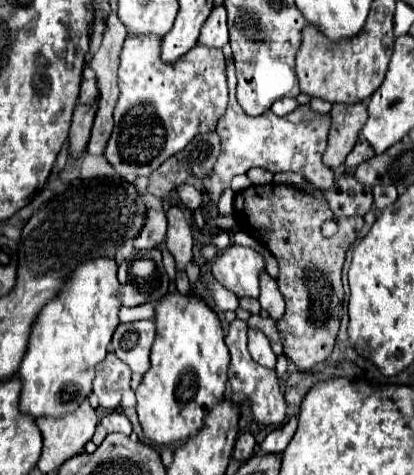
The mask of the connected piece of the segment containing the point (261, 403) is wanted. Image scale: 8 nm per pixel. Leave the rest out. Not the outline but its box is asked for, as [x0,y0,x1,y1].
[225,327,287,425]

